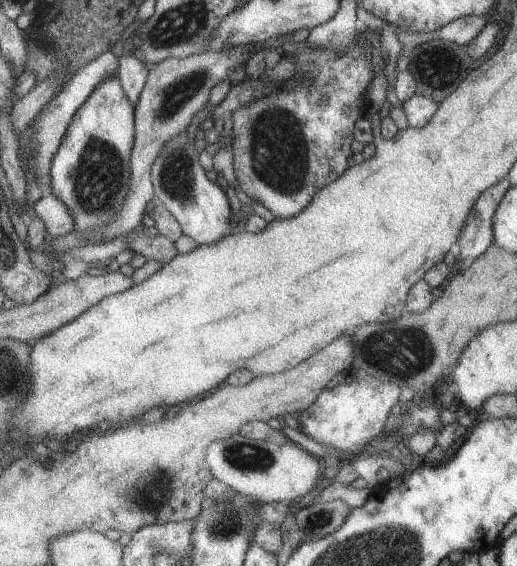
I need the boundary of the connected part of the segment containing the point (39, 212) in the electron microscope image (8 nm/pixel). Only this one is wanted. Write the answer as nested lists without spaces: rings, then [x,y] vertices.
[[[53,194],[38,197],[32,209],[33,214],[43,222],[51,239],[73,231],[68,209]]]

